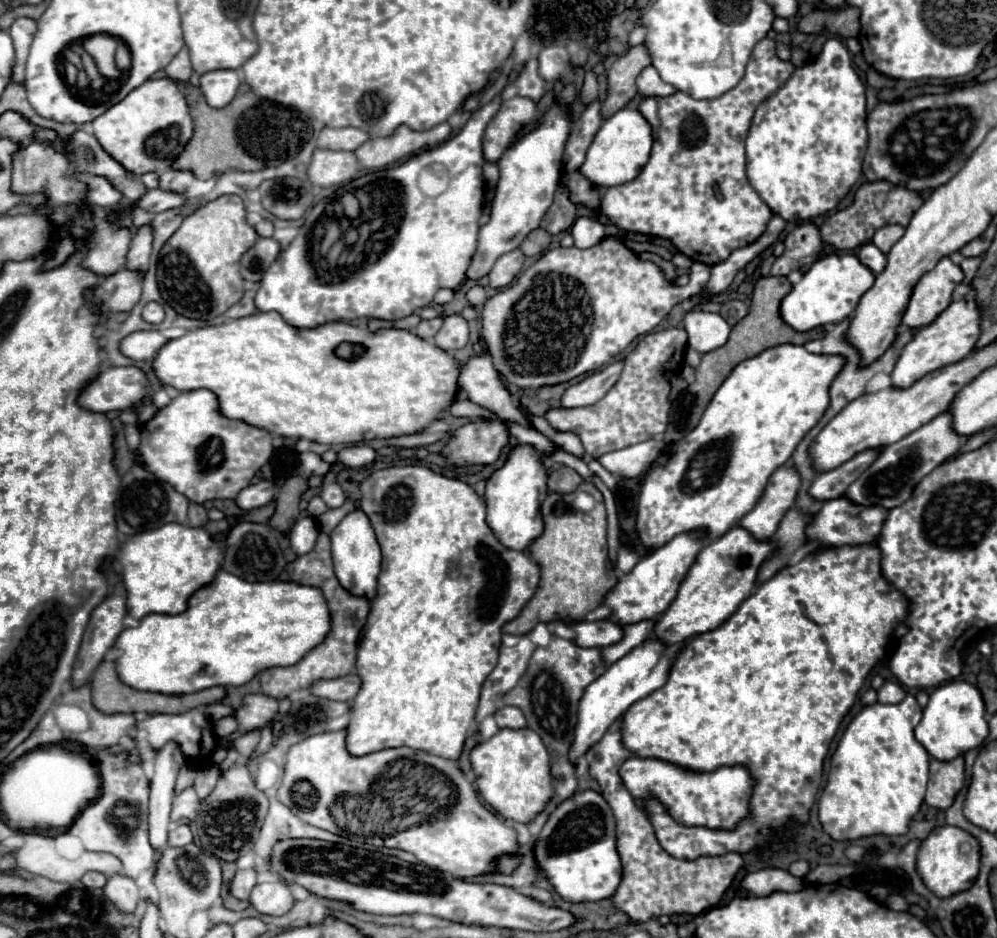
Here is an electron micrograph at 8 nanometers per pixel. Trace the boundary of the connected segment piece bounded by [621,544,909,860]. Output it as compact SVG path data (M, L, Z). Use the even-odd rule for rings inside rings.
M863 544L863 546L823 548L823 550L817 550L815 554L807 556L807 558L803 558L799 564L783 568L771 580L761 584L747 600L743 600L741 606L735 610L735 614L731 618L727 618L719 628L691 638L683 646L683 650L679 652L679 656L673 660L665 686L661 686L659 690L655 690L647 698L635 702L635 706L631 706L625 712L623 724L621 724L621 742L635 756L657 758L657 760L663 760L663 762L669 762L669 764L675 764L679 768L687 768L687 770L693 770L693 772L715 772L717 768L723 768L723 766L743 766L743 768L749 770L751 780L753 780L753 794L751 794L751 800L749 800L749 816L743 818L731 830L713 830L713 828L703 828L703 826L679 824L671 818L667 808L657 798L645 796L643 806L645 806L651 822L653 822L655 836L657 836L659 844L663 846L663 850L669 852L673 858L695 860L695 858L701 858L701 856L723 856L723 854L729 854L729 852L739 852L739 854L757 854L761 860L767 860L771 854L775 854L775 852L779 852L779 850L783 850L783 848L787 848L795 842L793 838L783 840L793 830L795 824L803 826L803 824L809 822L809 810L811 810L811 806L815 802L815 794L821 786L823 760L827 756L829 742L833 740L843 716L853 706L857 692L863 686L865 676L875 666L875 662L885 654L885 644L887 644L889 636L893 634L893 628L903 622L903 618L907 616L907 610L909 610L907 598L903 598L903 594L899 594L899 590L895 590L881 576L879 560L881 560L879 548Z

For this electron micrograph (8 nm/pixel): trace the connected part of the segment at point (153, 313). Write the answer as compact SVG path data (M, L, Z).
M149 302L145 308L143 308L143 318L151 324L161 324L163 318L165 318L165 312L163 312L163 306L159 302Z

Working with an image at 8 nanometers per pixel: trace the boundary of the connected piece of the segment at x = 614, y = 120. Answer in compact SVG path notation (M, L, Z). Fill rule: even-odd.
M635 108L617 110L611 118L607 118L601 124L599 132L595 134L595 140L587 150L587 158L579 172L595 186L605 186L605 188L631 182L647 164L651 146L653 146L651 124L641 116L641 112Z

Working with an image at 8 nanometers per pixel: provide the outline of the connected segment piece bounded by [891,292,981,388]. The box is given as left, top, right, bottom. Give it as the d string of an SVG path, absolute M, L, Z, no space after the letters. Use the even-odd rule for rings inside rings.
M969 292L961 300L951 302L931 324L919 328L911 338L911 342L903 346L899 360L891 372L891 384L895 388L909 388L925 374L967 358L973 352L979 334L981 334L979 308L975 302L975 292Z

